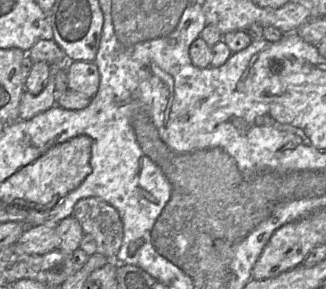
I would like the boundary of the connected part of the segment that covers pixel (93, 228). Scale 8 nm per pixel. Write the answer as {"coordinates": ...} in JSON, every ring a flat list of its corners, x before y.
{"coordinates":[[97,197,80,199,72,214,80,223,83,233,91,235,97,245,97,252,114,260,123,241,123,224,118,211,106,201]]}

